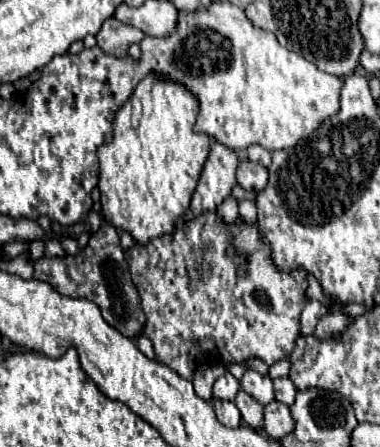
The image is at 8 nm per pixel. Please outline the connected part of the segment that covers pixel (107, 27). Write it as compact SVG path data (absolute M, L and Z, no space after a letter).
M109 17L107 21L103 21L99 33L97 33L97 45L111 55L123 57L129 51L131 43L139 43L145 37L145 33L141 33L141 29L133 29L129 25L119 23L117 19Z

